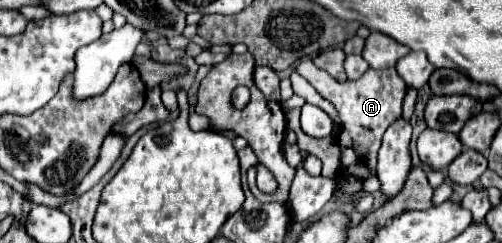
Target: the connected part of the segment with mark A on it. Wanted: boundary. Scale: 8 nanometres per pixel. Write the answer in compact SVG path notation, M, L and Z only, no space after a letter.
M309 58L301 60L295 70L325 100L329 100L341 116L341 130L337 136L337 142L341 146L341 176L355 176L359 180L367 180L369 176L375 176L375 164L383 134L391 122L401 118L401 104L407 92L405 80L397 74L395 68L385 68L385 70L369 68L359 80L337 82L325 70L317 68Z

